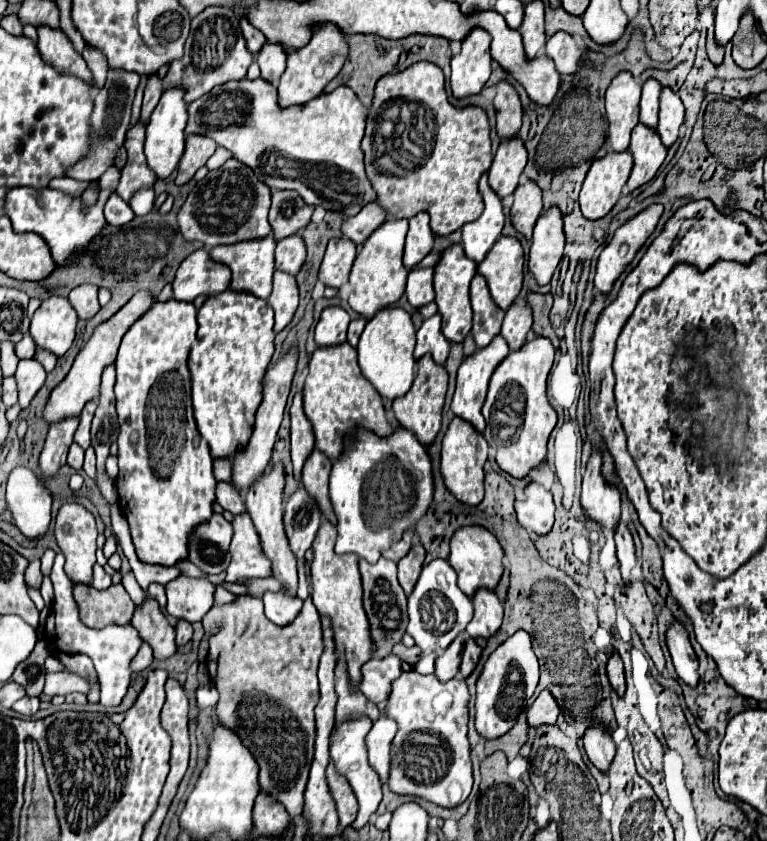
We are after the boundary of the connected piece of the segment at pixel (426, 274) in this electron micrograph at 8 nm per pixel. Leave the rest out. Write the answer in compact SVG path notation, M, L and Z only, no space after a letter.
M414 268L408 274L406 284L406 298L414 308L422 308L434 300L434 288L432 288L432 268Z

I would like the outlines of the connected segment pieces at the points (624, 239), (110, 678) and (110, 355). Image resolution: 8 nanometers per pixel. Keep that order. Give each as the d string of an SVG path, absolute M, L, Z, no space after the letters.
M652 204L632 220L628 220L624 226L620 226L610 240L610 244L604 246L598 266L596 266L596 278L594 288L600 294L610 294L614 282L624 272L624 268L634 260L636 252L644 246L644 242L650 238L650 234L656 230L658 220L662 216L664 208L660 204Z
M56 554L50 580L54 584L54 604L50 608L50 616L48 616L46 628L44 628L46 644L58 652L64 652L64 654L86 654L86 656L90 656L94 662L98 680L100 680L100 704L120 706L120 702L126 696L130 676L132 676L130 660L136 656L136 652L142 644L142 638L138 636L138 632L134 630L132 624L126 624L126 626L114 624L114 626L108 626L104 630L92 630L80 622L78 606L72 598L72 586L74 584L64 572L64 554Z
M136 292L132 296L132 300L120 308L110 320L102 322L100 326L96 326L96 330L92 332L92 336L88 338L88 342L82 346L80 354L76 356L74 364L72 364L72 370L68 372L68 376L64 378L64 382L52 390L50 394L50 400L46 404L46 410L44 410L44 418L52 424L56 420L64 420L64 418L70 418L70 416L80 416L82 408L86 406L88 400L94 400L100 396L100 378L102 378L102 372L108 364L114 364L116 360L116 352L118 352L118 346L120 346L120 340L122 336L128 332L128 328L144 314L148 312L148 308L152 306L154 302L154 296L152 292Z

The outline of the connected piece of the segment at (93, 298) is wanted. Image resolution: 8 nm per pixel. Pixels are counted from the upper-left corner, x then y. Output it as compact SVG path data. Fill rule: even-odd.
M94 284L76 286L70 292L68 300L70 300L70 304L76 310L80 320L88 320L88 318L92 318L100 310L100 304L98 304L98 286L94 286Z

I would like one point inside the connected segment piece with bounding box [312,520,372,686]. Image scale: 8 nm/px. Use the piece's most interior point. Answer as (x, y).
(336, 588)

